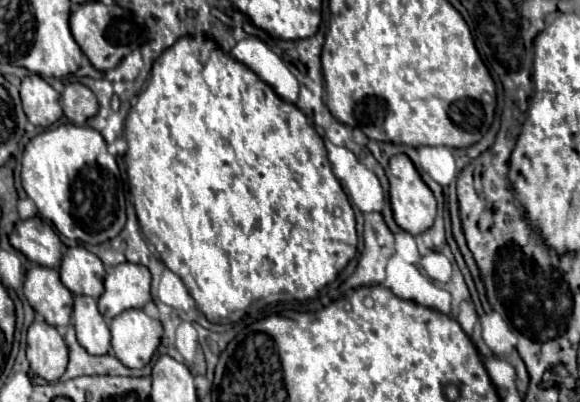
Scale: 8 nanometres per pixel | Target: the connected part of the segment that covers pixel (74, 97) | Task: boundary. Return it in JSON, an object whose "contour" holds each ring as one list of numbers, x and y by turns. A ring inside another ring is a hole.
{"contour":[[69,83,61,95,61,101,63,101,63,113,75,125,85,125,85,121,93,117,99,109,91,89,87,89,81,83]]}

